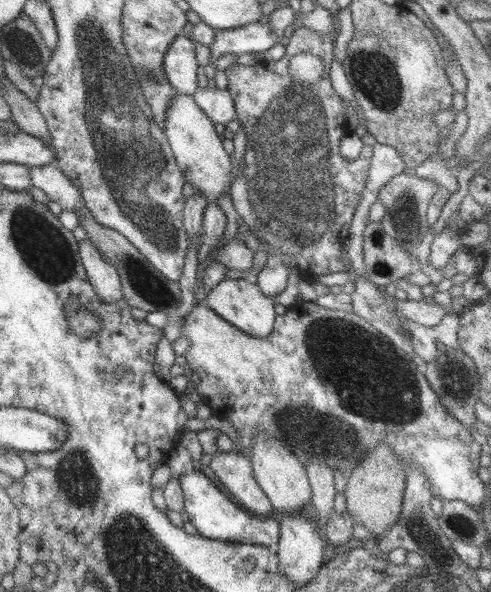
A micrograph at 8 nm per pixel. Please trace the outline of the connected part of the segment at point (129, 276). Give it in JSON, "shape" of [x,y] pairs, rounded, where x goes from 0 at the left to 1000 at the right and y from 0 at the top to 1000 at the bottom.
{"shape":[[[163,355],[157,363],[157,373],[157,380],[163,380],[175,390],[173,404],[179,404],[196,417],[196,424],[204,427],[216,444],[234,451],[246,483],[246,505],[265,522],[279,520],[297,529],[308,529],[310,525],[338,529],[358,520],[367,505],[360,476],[346,476],[332,470],[332,465],[324,463],[283,429],[283,424],[265,414],[265,409],[255,400],[196,377],[183,358]]]}

